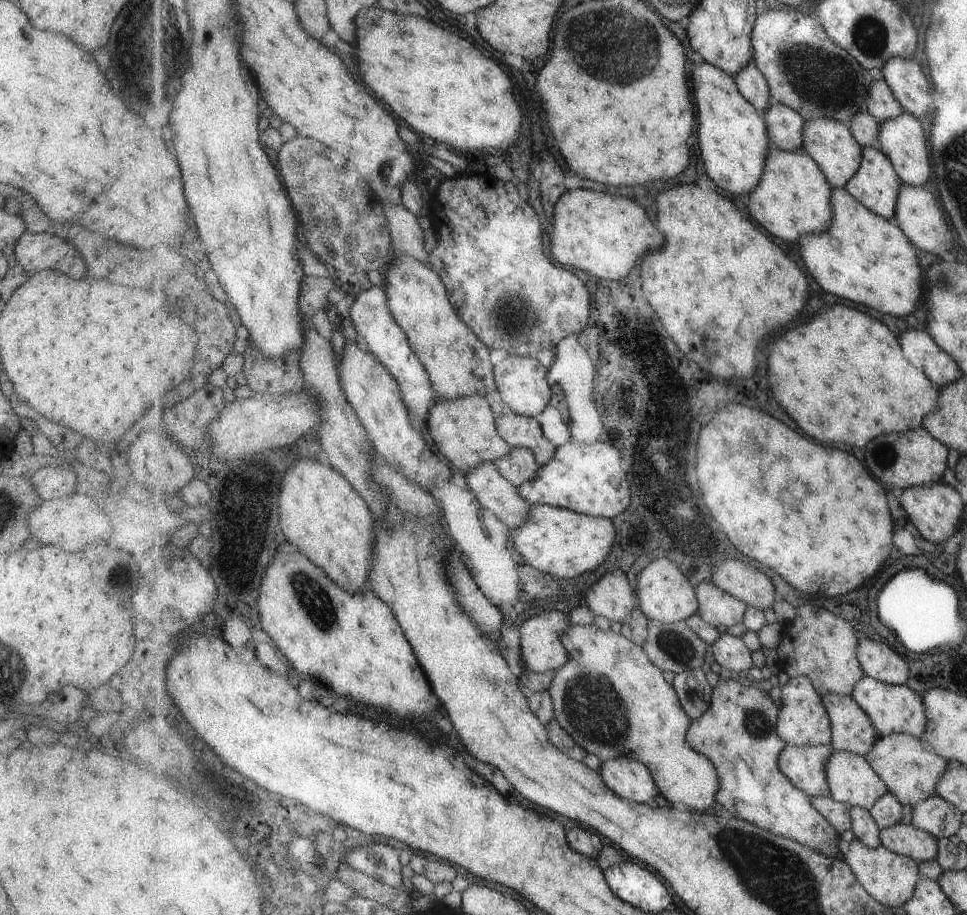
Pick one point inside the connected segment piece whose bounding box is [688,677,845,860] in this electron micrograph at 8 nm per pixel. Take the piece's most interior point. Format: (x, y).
(739, 733)

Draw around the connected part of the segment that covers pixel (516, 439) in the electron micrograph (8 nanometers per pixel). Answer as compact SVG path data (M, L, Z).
M502 414L496 418L500 435L512 448L530 448L537 457L540 466L545 466L555 454L557 445L553 444L541 428L541 423L535 417L517 414Z

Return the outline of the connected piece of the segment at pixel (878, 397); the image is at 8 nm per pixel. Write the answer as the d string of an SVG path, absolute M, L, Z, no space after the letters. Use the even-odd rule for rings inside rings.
M831 306L811 322L791 328L769 348L769 380L779 404L815 440L823 444L867 446L885 432L899 432L907 426L921 427L923 419L940 407L939 387L903 356L899 338L877 320L849 306Z

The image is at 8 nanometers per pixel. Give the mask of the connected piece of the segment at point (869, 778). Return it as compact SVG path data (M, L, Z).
M833 751L832 757L826 762L826 771L832 788L832 797L850 807L863 807L870 811L877 799L889 792L885 781L873 770L866 756L851 751Z

